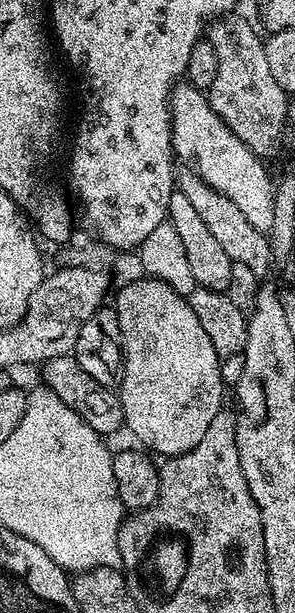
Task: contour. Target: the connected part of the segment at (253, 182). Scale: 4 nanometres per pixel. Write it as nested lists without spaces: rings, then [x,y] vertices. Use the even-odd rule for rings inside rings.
[[[189,83],[175,84],[170,93],[170,127],[174,130],[174,152],[191,161],[193,172],[202,177],[211,189],[220,191],[248,218],[252,227],[263,231],[274,228],[275,182],[266,174],[263,158],[258,157],[236,139],[224,119],[210,106],[209,96]]]

